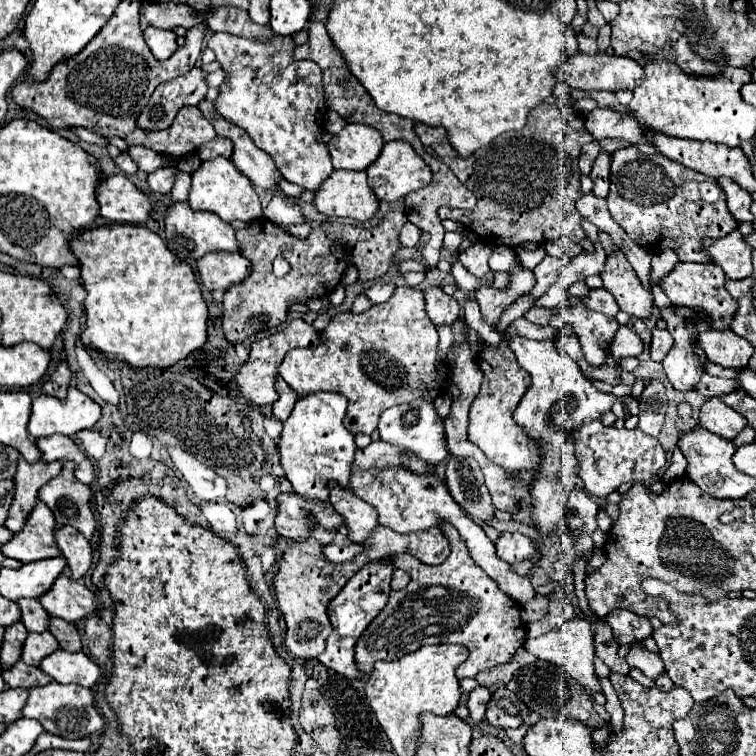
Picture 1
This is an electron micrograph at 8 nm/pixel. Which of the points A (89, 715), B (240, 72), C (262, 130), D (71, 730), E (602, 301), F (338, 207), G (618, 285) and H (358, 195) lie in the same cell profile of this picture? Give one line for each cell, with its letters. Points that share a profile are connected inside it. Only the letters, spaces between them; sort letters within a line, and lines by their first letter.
A D
B C
E
F H
G

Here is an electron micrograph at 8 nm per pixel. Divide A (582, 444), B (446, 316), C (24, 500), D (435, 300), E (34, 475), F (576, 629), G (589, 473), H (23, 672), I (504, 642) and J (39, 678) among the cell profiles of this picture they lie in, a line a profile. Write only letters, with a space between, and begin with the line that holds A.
A G
B D
C E
F
H J
I

